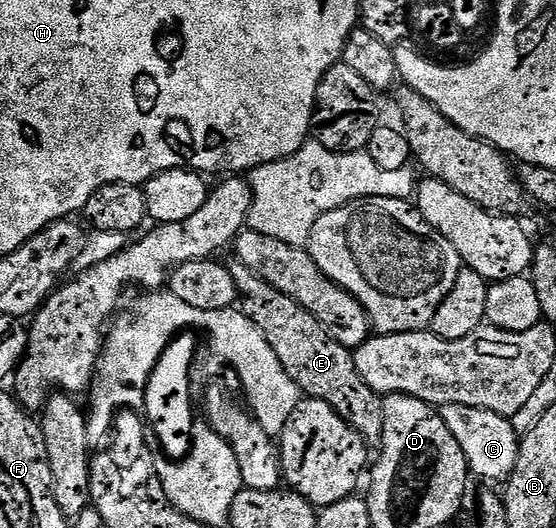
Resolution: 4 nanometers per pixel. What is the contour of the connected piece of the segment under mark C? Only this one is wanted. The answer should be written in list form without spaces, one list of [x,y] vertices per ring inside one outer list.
[[[448,404],[441,406],[440,416],[448,426],[448,431],[455,436],[464,451],[470,472],[475,478],[483,477],[486,483],[498,481],[504,483],[512,475],[521,445],[520,435],[515,431],[513,422],[498,412],[488,411],[464,404]]]

